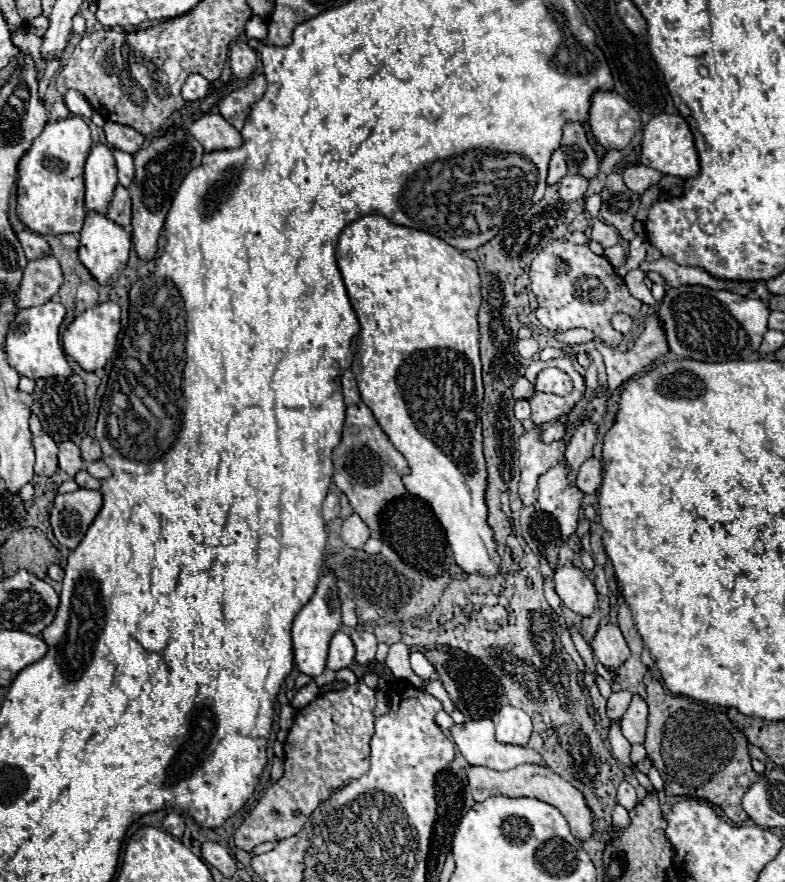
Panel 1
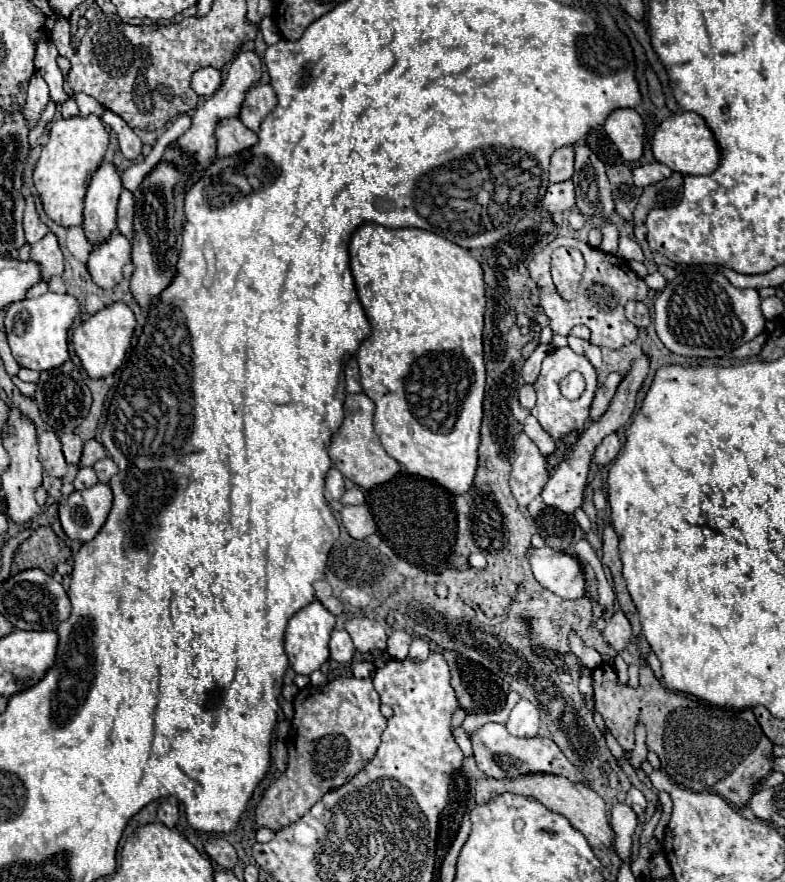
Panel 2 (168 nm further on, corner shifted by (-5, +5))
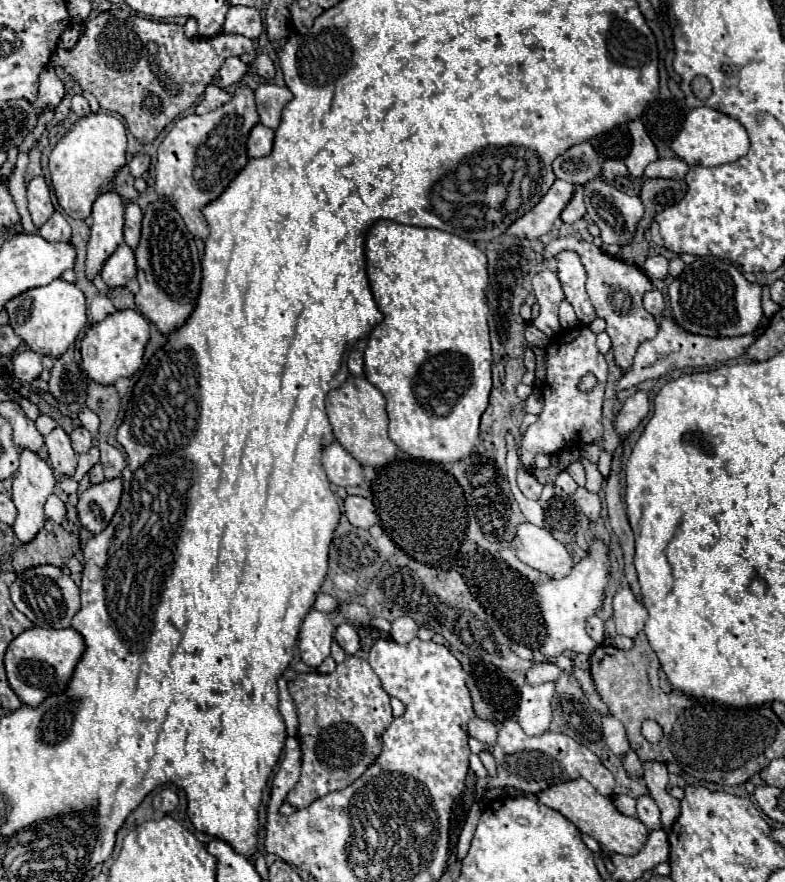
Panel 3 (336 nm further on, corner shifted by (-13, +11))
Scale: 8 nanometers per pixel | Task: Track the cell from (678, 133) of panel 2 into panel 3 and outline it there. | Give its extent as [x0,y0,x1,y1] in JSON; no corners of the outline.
[671,107,749,167]

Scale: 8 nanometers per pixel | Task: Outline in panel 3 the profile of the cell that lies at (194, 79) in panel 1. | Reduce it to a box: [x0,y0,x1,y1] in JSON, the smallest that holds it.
[213,57,247,87]

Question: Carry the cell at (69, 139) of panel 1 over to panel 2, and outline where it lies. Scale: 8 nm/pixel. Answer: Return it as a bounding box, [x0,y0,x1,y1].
[33,115,109,227]

